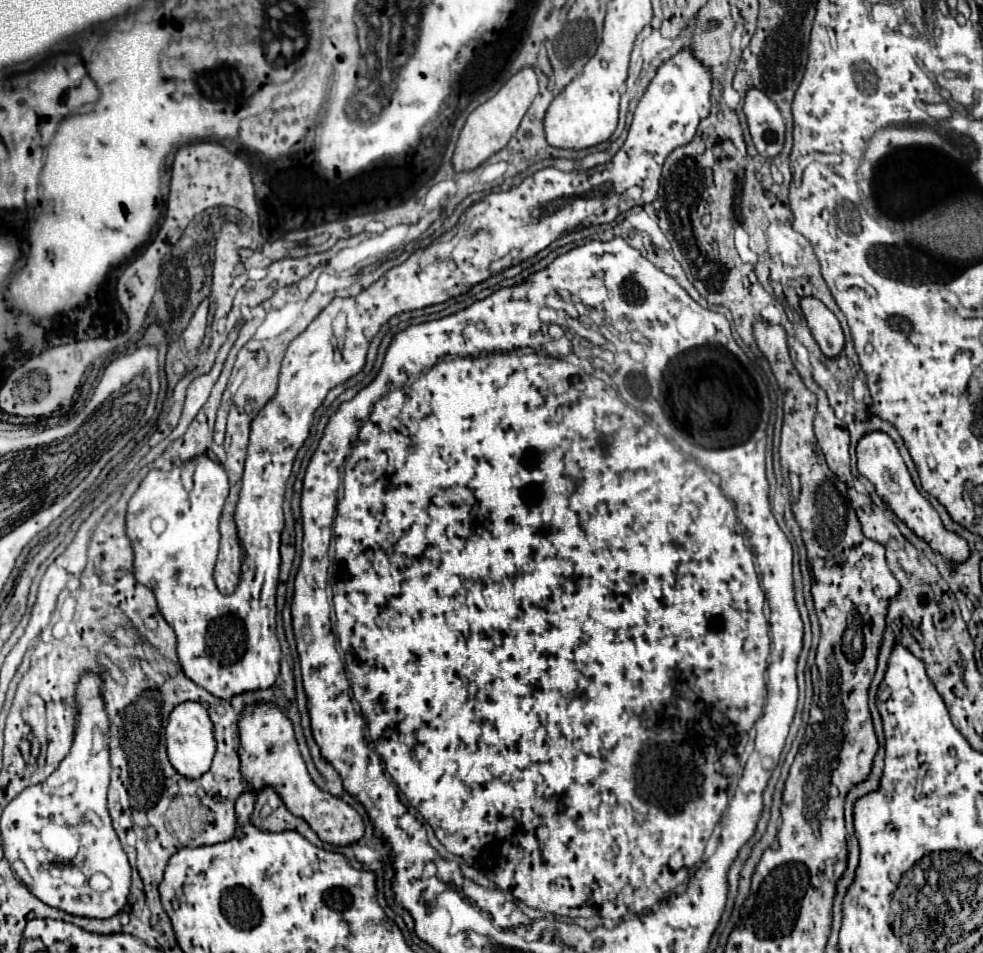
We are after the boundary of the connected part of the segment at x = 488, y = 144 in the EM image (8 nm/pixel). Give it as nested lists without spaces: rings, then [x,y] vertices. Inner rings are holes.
[[[523,67],[493,95],[493,99],[479,105],[467,117],[467,121],[459,133],[459,139],[457,139],[453,159],[451,159],[453,169],[457,173],[471,171],[471,169],[479,167],[483,161],[487,161],[491,155],[501,151],[509,143],[513,133],[517,131],[517,127],[519,127],[519,123],[521,123],[521,119],[523,119],[525,111],[529,109],[535,95],[537,95],[537,75],[535,75],[533,67]]]

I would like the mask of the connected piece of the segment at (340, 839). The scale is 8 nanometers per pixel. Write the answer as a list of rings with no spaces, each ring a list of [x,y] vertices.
[[[255,703],[251,711],[243,709],[237,721],[237,735],[239,735],[241,773],[243,779],[249,783],[249,789],[240,795],[235,803],[236,817],[239,815],[251,817],[257,793],[263,787],[273,787],[277,795],[283,799],[285,807],[293,815],[305,819],[321,841],[331,845],[351,845],[363,837],[365,825],[361,815],[353,807],[349,807],[343,799],[321,791],[313,783],[307,765],[299,753],[293,723],[283,709],[279,709],[275,703]]]

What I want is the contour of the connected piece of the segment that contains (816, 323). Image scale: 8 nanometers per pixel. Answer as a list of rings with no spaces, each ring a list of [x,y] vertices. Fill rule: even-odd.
[[[803,297],[801,311],[821,351],[827,357],[837,357],[843,351],[843,343],[845,343],[837,317],[815,297]]]

